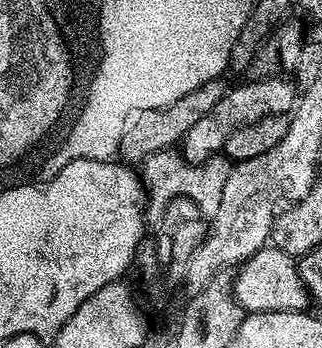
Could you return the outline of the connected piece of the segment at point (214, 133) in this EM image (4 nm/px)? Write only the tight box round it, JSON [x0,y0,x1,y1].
[180,76,296,164]

